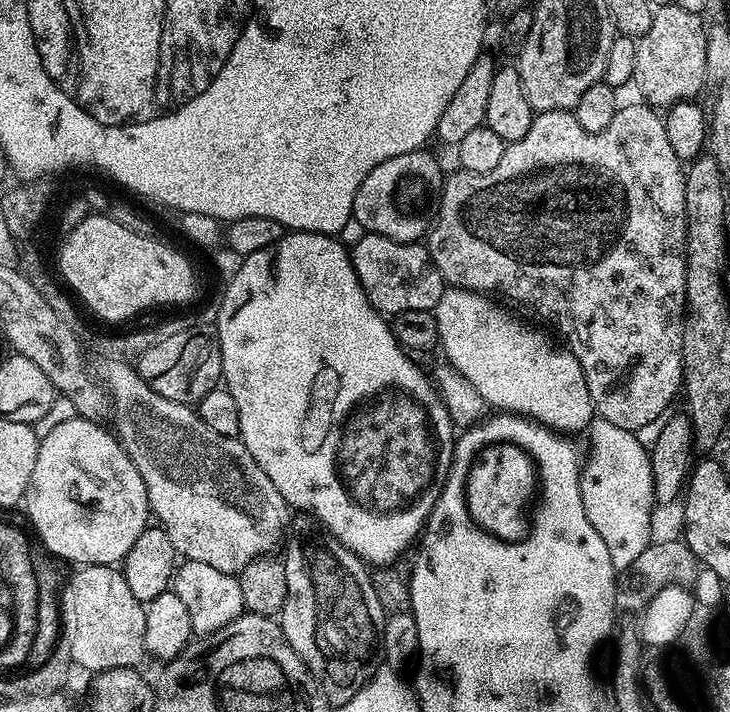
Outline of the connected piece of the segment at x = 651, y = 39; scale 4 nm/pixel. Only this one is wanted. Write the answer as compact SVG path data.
M668 2L652 13L650 30L636 41L638 54L634 61L634 88L652 106L671 106L680 100L691 100L701 95L706 74L706 38L708 29L701 13L682 10Z

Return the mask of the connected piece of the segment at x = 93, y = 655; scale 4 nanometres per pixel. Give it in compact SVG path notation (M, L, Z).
M89 564L76 570L72 577L67 577L66 583L62 588L62 595L60 596L60 610L62 613L62 644L63 647L68 647L68 656L80 668L85 668L88 674L95 674L97 672L105 672L111 668L131 668L139 665L140 659L145 659L146 653L144 650L144 639L146 638L146 614L144 609L146 607L145 601L134 598L134 593L131 592L130 586L126 586L126 578L123 571L117 570L115 567L107 564Z

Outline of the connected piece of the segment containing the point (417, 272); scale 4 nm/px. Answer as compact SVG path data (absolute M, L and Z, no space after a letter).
M373 232L361 237L361 240L350 248L352 265L366 298L375 306L377 312L395 314L402 310L435 309L446 285L423 243L403 244Z

